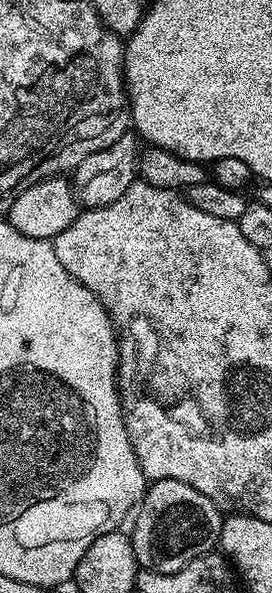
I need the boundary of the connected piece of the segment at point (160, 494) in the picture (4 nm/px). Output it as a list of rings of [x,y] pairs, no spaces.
[[[157,479],[145,490],[134,511],[136,524],[130,530],[132,548],[137,564],[145,571],[174,573],[182,569],[194,557],[217,550],[220,541],[222,512],[202,497],[198,489],[173,479]]]

